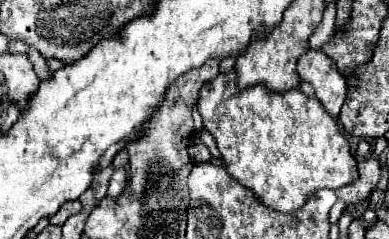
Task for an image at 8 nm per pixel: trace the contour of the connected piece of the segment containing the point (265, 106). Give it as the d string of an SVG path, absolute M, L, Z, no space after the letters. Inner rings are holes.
M232 69L202 85L198 111L204 119L204 129L212 133L222 153L226 171L246 189L254 191L256 199L274 211L296 213L318 189L340 189L358 179L356 159L350 155L350 145L338 123L326 113L316 97L306 97L300 89L272 93L264 83L238 89L236 71Z

